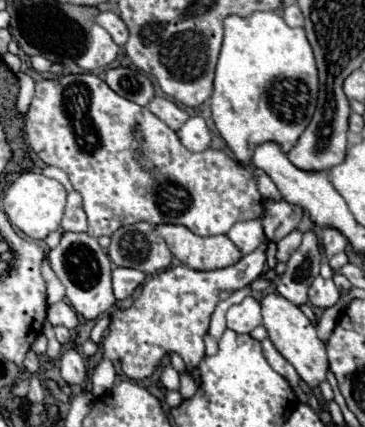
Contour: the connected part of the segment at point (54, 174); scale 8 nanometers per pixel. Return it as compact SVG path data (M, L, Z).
M44 167L44 169L42 169L42 175L60 181L68 191L72 191L72 185L70 185L70 181L68 181L68 175L66 175L62 169L58 169L58 167Z

